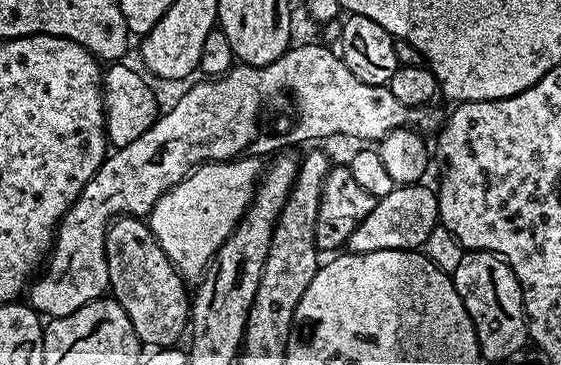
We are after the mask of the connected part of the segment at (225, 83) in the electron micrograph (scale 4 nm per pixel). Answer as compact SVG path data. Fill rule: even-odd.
M296 43L269 65L236 63L221 77L200 79L169 109L165 108L161 112L146 135L138 135L134 143L126 143L126 147L109 152L104 158L90 183L82 187L78 199L61 217L42 272L27 290L27 300L37 313L48 319L70 315L70 311L78 311L78 307L100 300L109 292L104 254L108 226L117 217L147 218L162 195L169 193L182 178L202 165L213 161L235 161L245 155L276 155L291 150L288 149L291 145L320 143L323 137L336 137L339 133L344 137L357 137L360 143L379 143L388 133L404 126L425 134L435 134L442 124L442 113L440 117L436 108L435 104L430 104L411 109L406 107L406 103L398 103L398 99L390 95L387 85L362 83L362 79L358 79L358 75L346 67L339 52L335 48L327 49L324 45Z

